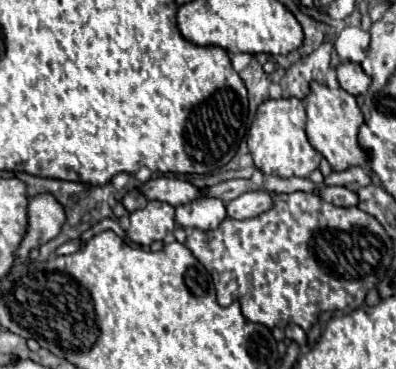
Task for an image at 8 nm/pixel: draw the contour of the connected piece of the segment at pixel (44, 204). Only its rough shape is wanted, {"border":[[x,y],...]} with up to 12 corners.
{"border":[[50,193],[28,199],[28,233],[16,263],[34,243],[54,239],[66,213]]}

